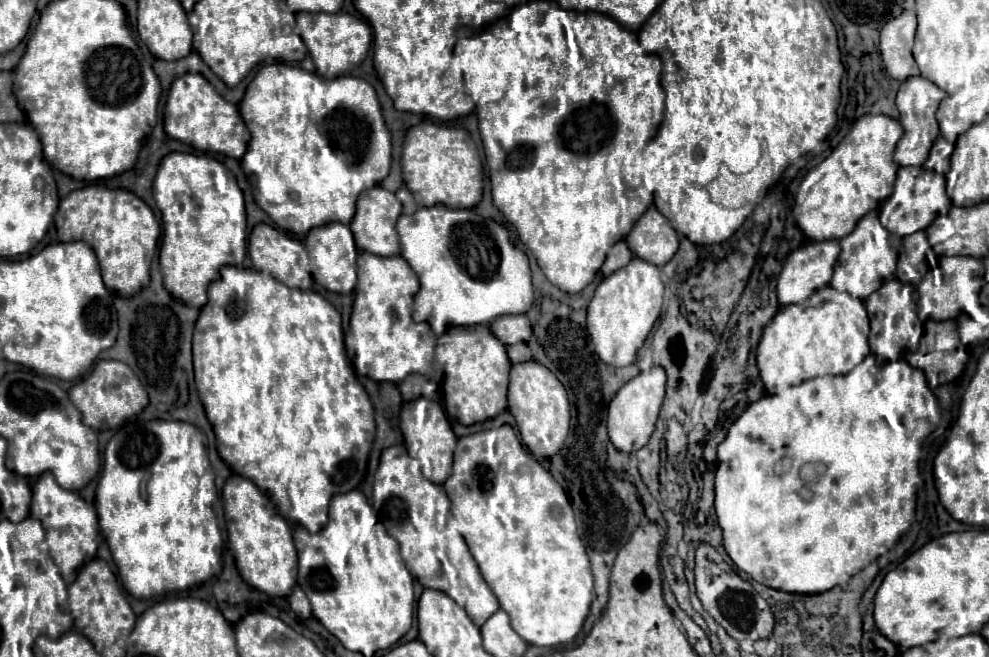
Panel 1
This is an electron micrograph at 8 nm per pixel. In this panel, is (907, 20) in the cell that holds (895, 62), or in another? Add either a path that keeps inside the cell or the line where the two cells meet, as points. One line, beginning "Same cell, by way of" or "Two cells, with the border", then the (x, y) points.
Same cell, by way of (900, 51)

